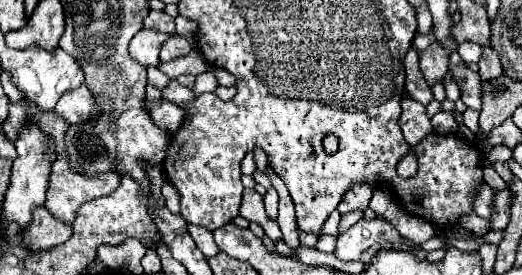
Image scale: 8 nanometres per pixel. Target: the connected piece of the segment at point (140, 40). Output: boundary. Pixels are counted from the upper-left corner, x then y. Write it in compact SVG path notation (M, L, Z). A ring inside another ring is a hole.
M139 31L131 43L129 43L129 55L131 59L135 59L139 65L143 67L157 67L157 55L159 55L159 47L161 43L167 39L169 35L159 33L159 31Z

